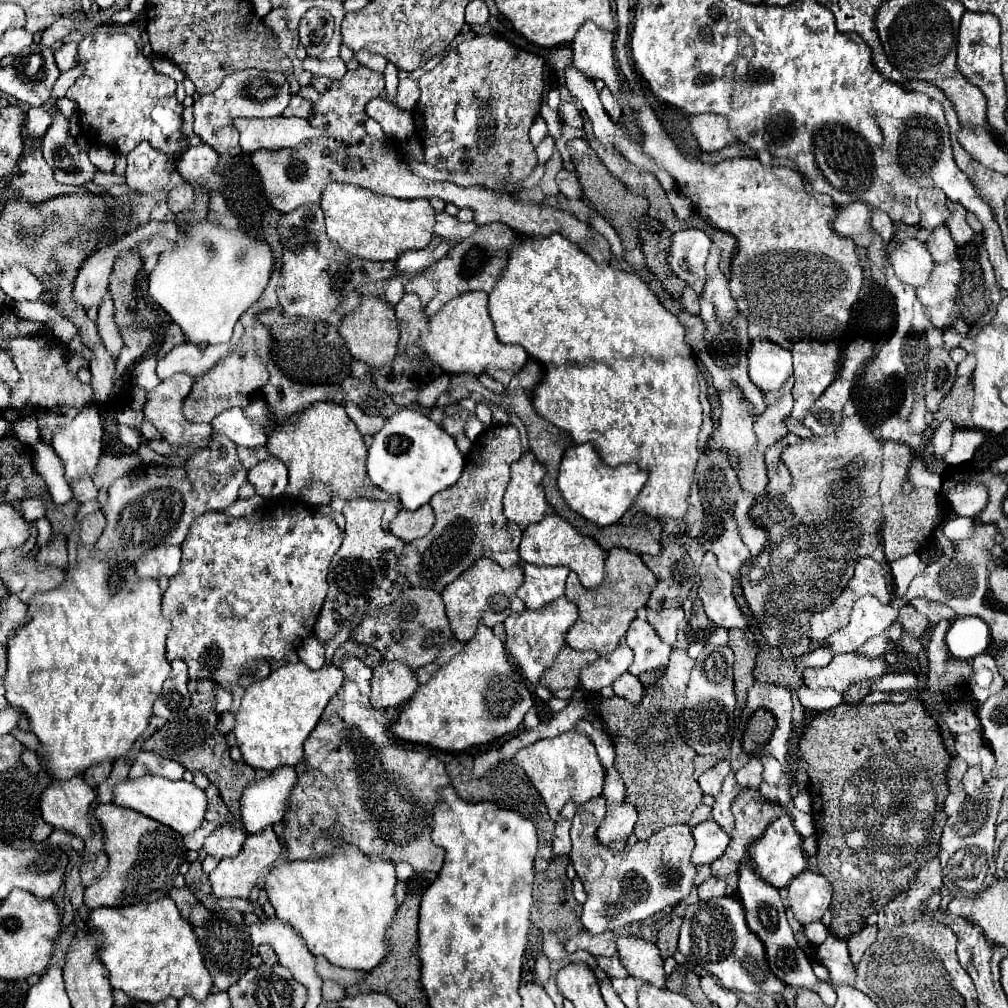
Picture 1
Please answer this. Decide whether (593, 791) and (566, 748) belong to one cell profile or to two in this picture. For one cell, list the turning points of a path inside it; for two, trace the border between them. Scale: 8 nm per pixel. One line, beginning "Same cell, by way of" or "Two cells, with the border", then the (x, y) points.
Same cell, by way of (585, 767)

